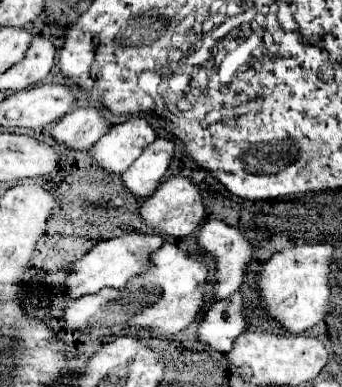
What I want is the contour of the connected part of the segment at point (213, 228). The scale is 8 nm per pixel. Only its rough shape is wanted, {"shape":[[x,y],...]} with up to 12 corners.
{"shape":[[207,218],[199,246],[217,260],[215,298],[241,290],[255,246],[239,226]]}

